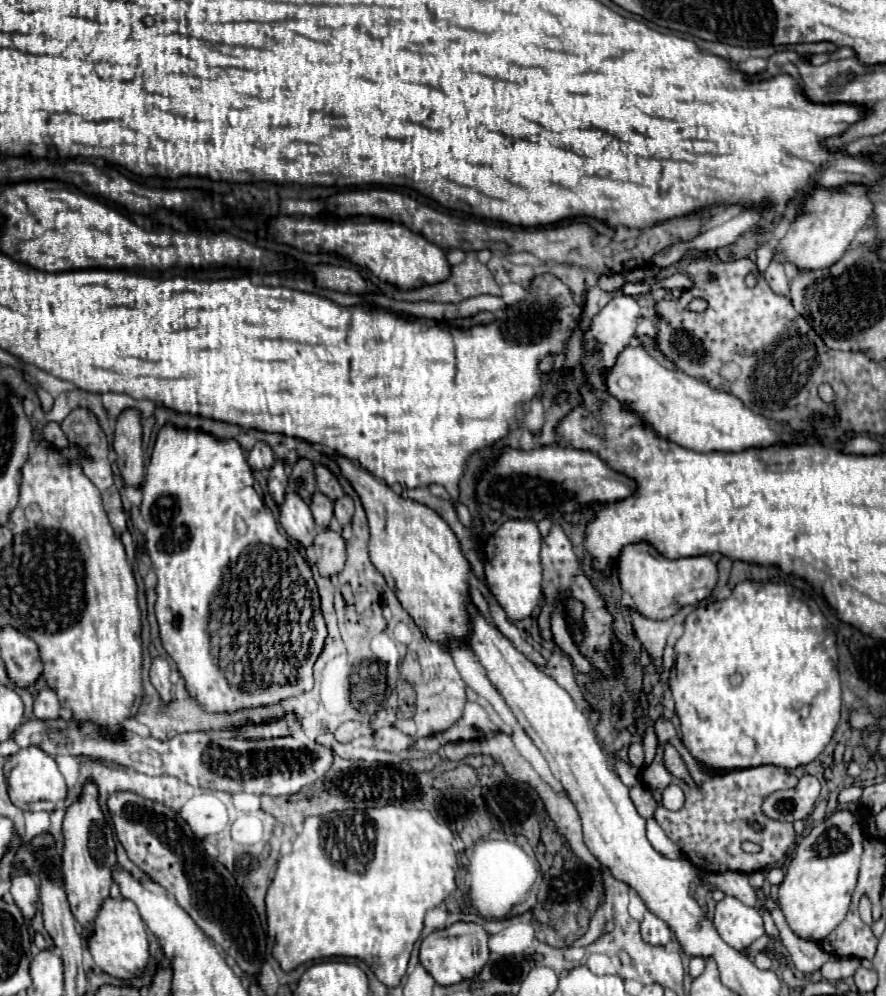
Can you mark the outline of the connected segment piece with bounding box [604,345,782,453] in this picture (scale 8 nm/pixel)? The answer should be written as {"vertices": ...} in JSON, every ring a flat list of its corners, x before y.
{"vertices":[[640,345,626,347,612,369,604,369,608,393,616,397,624,409,636,413,658,437,678,445,694,447,696,451,742,451,748,447,768,447,780,443,780,433,770,427,770,421,752,413,730,393,710,389,706,383,662,367]]}

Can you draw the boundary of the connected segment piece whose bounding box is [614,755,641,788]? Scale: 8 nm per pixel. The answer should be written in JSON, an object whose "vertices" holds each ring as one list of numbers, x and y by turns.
{"vertices":[[617,755,614,756,614,764,621,781,629,788,641,783,640,770,629,763,623,762]]}

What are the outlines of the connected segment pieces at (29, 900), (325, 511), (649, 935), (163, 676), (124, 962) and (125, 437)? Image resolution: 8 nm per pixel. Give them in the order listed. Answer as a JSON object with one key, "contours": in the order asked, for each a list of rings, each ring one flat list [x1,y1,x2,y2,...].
{"contours":[[[14,873,10,891,12,891,12,897,14,897,16,905,20,907,24,919,32,921,38,907,40,907,40,889,38,889,36,881,30,875]],[[316,491,314,497,312,497,312,503,310,503,310,511,314,515,314,521,316,521,318,529,330,527,330,521,334,517,334,503,328,497,324,497,322,493]],[[646,911,642,925,640,925,642,939,650,945,666,945,672,941,672,929,668,929,666,921,660,921,652,911]],[[156,657,152,659,152,669,150,669,150,679,154,681,156,691,160,693,162,701,170,701,170,667,166,663,164,657]],[[108,897,98,913,94,935,88,941,88,951,92,953,96,965,100,965,104,973,118,979,140,977,146,969,146,963,150,963,150,951,148,951,146,927,144,927,138,907,128,899]],[[124,409,116,419,114,451,118,455,118,469,128,487,140,487,144,481,142,463,142,425,136,409]]]}

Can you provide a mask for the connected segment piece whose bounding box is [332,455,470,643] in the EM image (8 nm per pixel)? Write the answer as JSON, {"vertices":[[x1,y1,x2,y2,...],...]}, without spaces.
{"vertices":[[332,455,332,459,358,493,368,515,370,561,384,575,402,607,432,641,466,639,470,633,470,613,464,601,468,597,470,565,460,553,460,543,448,523,432,509,396,495,386,483,346,457]]}

